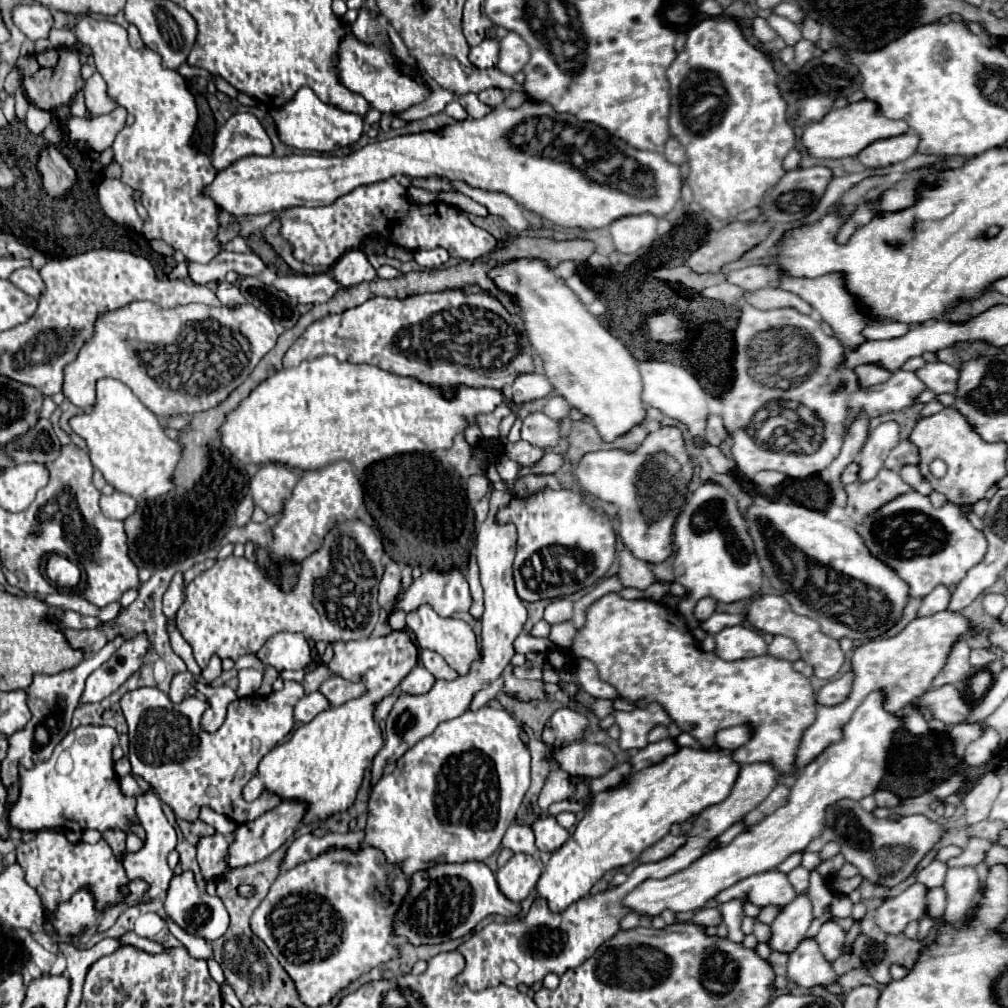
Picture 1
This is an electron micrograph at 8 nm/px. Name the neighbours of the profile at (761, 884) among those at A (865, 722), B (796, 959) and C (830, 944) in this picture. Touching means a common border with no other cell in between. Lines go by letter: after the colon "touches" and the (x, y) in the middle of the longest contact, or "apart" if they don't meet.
A: touches (744, 879)
B: apart
C: apart

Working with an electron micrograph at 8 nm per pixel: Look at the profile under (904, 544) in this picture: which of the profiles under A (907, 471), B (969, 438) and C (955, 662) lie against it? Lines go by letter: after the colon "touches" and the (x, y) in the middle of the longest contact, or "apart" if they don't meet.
A: touches (919, 492)
B: touches (954, 503)
C: apart

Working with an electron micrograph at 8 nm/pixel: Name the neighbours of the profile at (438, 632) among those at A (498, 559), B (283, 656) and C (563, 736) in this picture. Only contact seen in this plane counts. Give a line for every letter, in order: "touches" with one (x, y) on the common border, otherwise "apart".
A: touches (472, 662)
B: apart
C: apart

